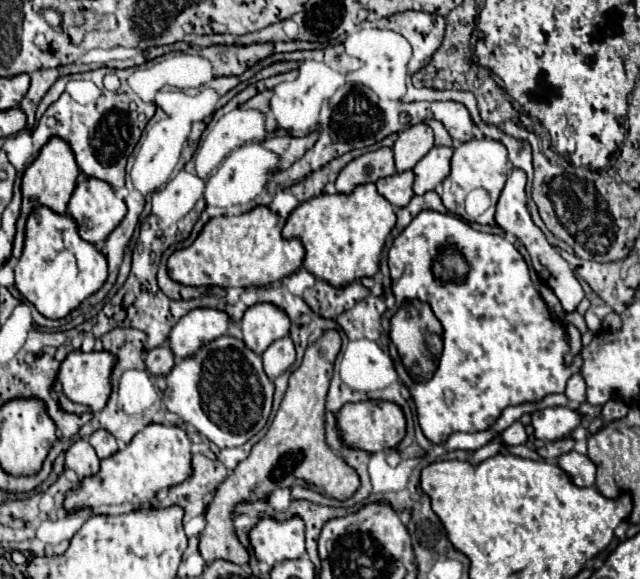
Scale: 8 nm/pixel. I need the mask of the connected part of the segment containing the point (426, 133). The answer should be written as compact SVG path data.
M420 122L406 130L402 130L392 146L394 158L396 158L396 170L412 170L416 162L428 154L428 150L434 146L434 132L428 124Z

